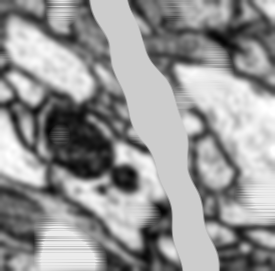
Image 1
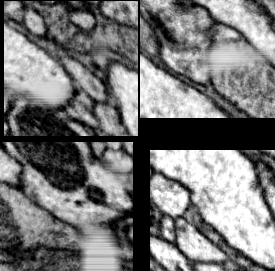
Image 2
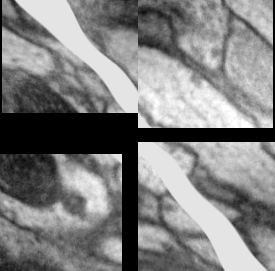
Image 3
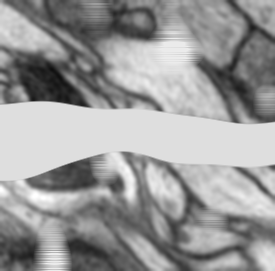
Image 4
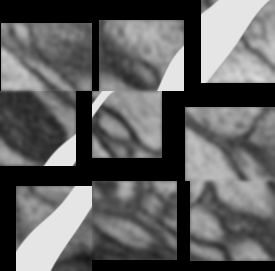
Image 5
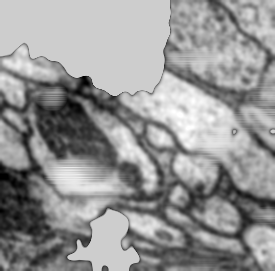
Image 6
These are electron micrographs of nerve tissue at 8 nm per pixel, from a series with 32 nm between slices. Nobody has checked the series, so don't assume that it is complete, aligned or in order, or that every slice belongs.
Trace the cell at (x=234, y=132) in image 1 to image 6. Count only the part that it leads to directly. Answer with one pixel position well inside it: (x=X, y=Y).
(x=201, y=121)

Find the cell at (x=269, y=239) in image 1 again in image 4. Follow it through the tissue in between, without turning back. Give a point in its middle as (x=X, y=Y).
(x=227, y=261)

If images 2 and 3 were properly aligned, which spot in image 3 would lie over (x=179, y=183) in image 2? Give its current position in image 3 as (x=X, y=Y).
(x=181, y=148)

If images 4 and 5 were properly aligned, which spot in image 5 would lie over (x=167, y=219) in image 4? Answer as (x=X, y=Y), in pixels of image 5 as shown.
(x=166, y=206)

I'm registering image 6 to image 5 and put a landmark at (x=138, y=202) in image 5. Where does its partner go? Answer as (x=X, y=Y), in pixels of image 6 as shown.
(x=168, y=199)

